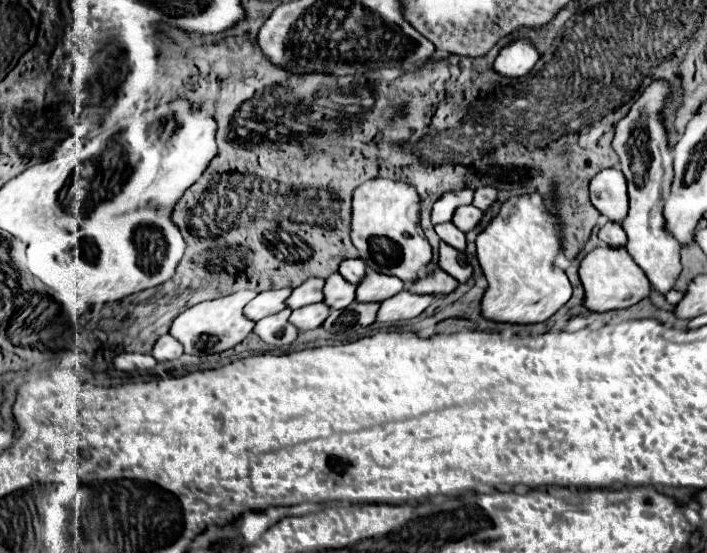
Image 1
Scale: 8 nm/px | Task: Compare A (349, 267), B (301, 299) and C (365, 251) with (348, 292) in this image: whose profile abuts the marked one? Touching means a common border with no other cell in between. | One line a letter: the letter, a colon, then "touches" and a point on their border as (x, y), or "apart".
A: touches (345, 280)
B: touches (322, 291)
C: apart

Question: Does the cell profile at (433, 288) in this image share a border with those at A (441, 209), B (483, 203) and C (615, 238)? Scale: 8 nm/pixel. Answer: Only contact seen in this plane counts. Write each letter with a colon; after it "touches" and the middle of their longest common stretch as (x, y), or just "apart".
A: apart
B: apart
C: apart

